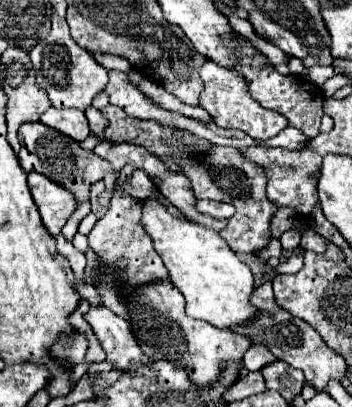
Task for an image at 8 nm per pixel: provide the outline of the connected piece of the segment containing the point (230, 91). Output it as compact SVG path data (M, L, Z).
M207 59L199 71L203 81L203 93L199 97L199 105L211 115L213 123L225 129L239 129L255 139L271 139L285 127L289 127L289 121L283 115L277 115L273 111L263 109L257 101L249 95L249 85L245 85L245 77L237 67L221 67L219 63L213 63L213 59Z

